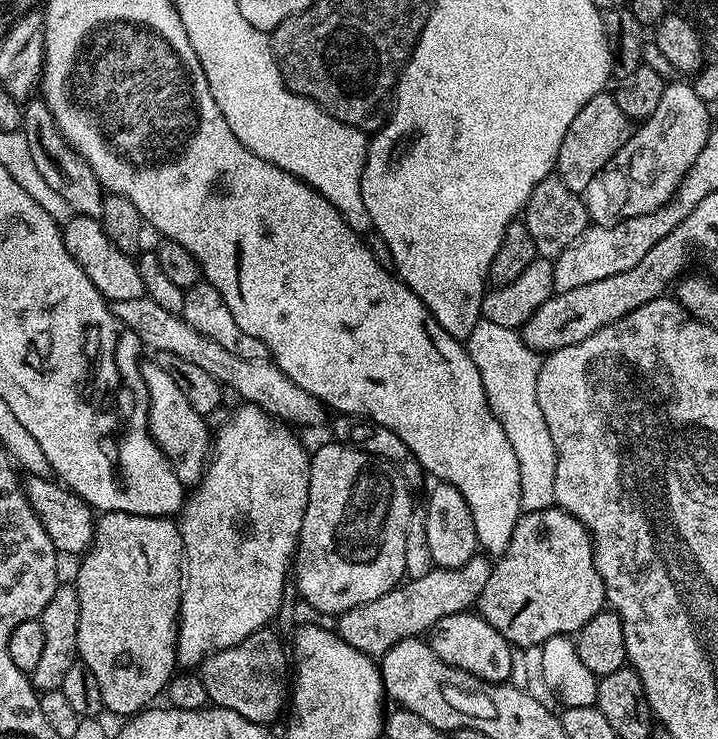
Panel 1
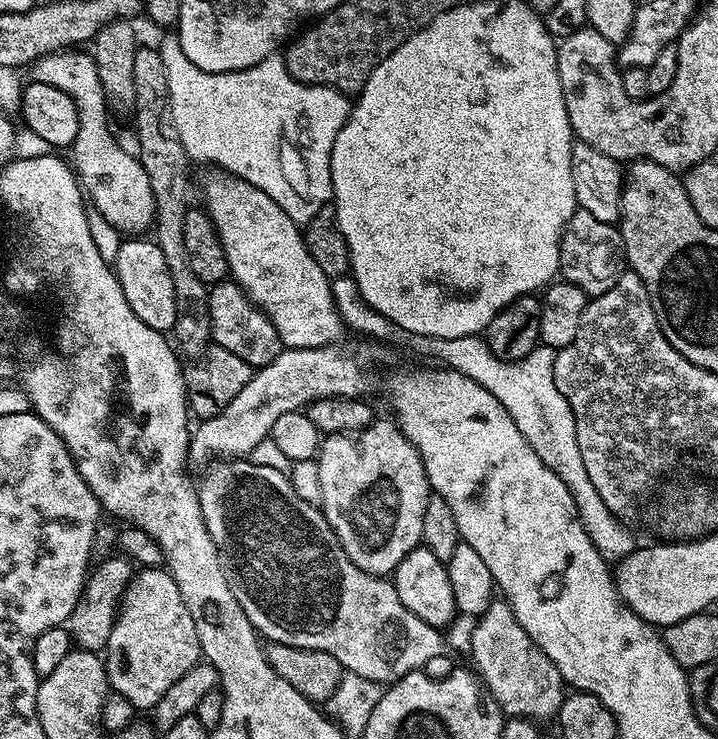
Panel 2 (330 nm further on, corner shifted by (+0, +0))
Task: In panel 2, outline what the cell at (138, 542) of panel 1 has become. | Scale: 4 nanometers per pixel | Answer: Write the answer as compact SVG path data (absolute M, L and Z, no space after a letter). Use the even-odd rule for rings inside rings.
M164 566L141 567L127 586L108 639L106 667L111 691L125 696L133 709L155 709L162 694L201 660L196 623L171 571Z

